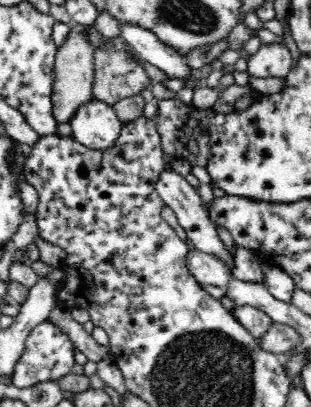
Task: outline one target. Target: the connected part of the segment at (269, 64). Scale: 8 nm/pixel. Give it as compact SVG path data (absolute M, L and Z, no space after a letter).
M277 42L261 45L247 60L246 72L249 76L257 78L269 78L269 76L283 78L294 65L287 45Z

